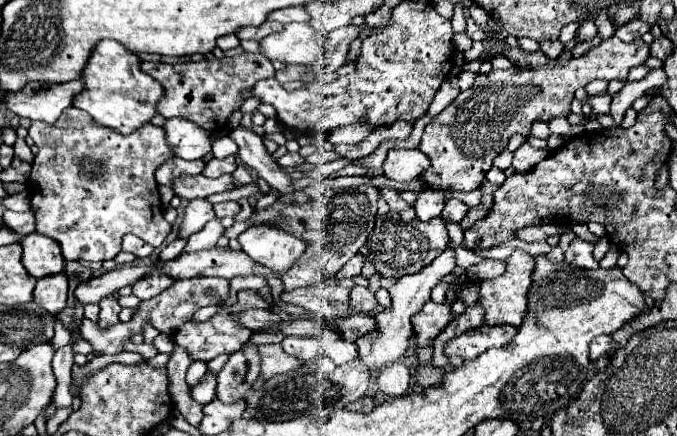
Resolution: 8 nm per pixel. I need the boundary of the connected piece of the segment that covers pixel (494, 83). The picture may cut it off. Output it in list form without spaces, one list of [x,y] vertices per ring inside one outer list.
[[[612,35],[598,47],[592,47],[580,57],[572,57],[564,65],[550,61],[536,69],[510,67],[504,71],[478,75],[470,89],[462,91],[452,105],[448,105],[426,125],[418,149],[430,157],[432,165],[420,175],[422,181],[432,189],[452,187],[454,191],[464,193],[478,189],[486,171],[492,167],[492,159],[506,149],[512,133],[526,131],[528,137],[532,123],[550,121],[562,115],[566,117],[578,87],[586,87],[592,79],[626,81],[628,71],[642,65],[648,57],[648,45],[642,39],[624,43]]]

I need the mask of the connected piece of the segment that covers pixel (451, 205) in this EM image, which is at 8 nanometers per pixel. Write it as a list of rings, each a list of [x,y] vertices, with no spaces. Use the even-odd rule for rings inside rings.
[[[450,199],[450,201],[446,203],[444,211],[442,211],[442,217],[444,217],[446,221],[452,221],[452,223],[460,223],[460,221],[464,219],[466,211],[468,211],[468,207],[466,207],[462,201],[458,201],[458,199]]]

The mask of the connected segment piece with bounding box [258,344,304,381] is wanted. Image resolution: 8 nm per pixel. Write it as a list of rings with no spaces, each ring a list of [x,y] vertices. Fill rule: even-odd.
[[[263,344],[258,350],[258,355],[262,359],[262,369],[260,369],[262,381],[268,381],[274,375],[286,373],[304,365],[304,361],[298,361],[298,357],[290,357],[288,353],[284,353],[281,344]]]

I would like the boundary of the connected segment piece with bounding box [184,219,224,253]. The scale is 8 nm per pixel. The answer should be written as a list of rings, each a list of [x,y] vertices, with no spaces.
[[[212,219],[208,221],[202,231],[194,233],[188,237],[188,243],[184,247],[184,253],[192,253],[192,251],[200,251],[200,249],[210,249],[218,243],[220,235],[224,233],[224,227],[220,225],[220,219]]]

